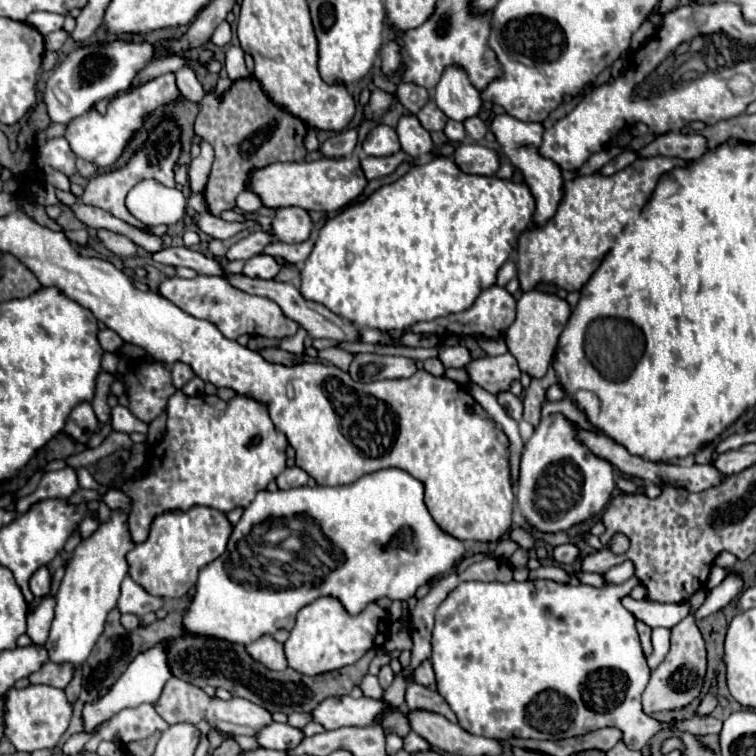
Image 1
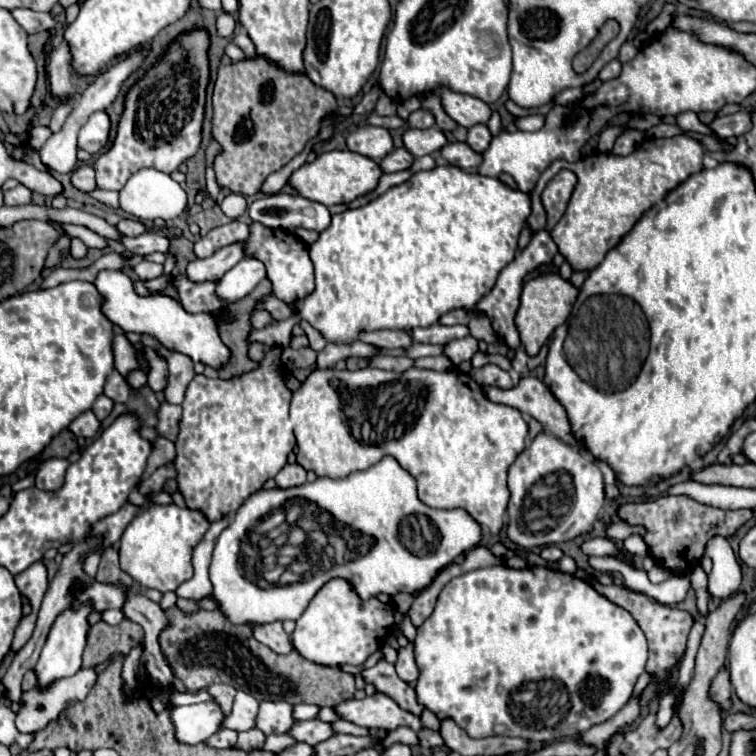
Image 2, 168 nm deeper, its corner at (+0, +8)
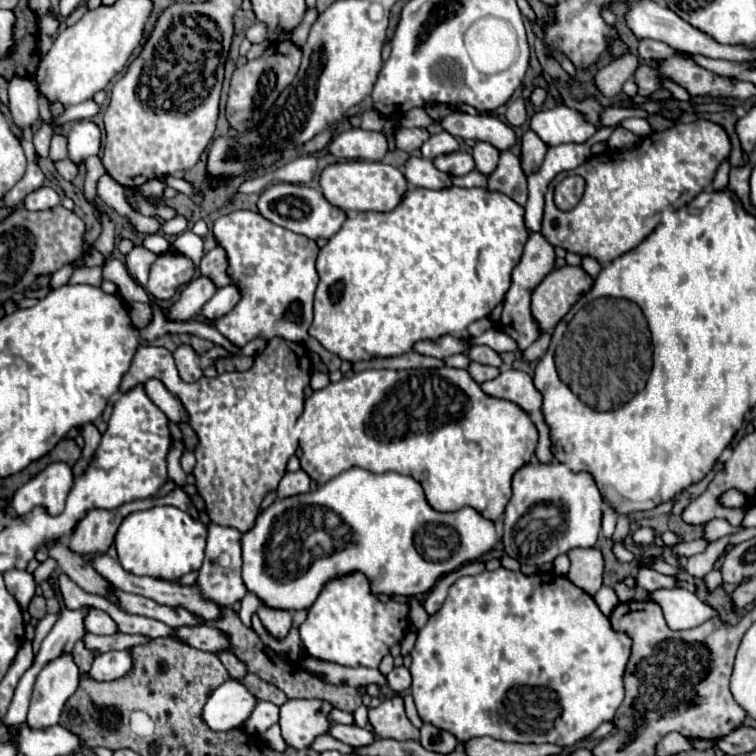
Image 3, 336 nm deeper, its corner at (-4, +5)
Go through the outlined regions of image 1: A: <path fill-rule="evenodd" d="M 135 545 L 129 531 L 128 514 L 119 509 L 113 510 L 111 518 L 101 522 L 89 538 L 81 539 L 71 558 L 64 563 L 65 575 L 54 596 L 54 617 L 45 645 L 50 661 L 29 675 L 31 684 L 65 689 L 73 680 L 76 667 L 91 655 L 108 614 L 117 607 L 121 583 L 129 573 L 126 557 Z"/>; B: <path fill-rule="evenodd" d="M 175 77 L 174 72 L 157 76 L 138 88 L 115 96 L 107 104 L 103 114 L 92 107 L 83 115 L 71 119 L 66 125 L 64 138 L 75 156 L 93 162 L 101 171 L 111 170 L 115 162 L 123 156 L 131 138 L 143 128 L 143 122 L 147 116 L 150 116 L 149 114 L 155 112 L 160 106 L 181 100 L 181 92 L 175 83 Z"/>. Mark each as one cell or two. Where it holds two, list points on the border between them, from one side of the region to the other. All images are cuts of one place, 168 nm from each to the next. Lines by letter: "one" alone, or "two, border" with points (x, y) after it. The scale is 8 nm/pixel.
A: two, border (50, 661), (70, 662), (75, 667)
B: one

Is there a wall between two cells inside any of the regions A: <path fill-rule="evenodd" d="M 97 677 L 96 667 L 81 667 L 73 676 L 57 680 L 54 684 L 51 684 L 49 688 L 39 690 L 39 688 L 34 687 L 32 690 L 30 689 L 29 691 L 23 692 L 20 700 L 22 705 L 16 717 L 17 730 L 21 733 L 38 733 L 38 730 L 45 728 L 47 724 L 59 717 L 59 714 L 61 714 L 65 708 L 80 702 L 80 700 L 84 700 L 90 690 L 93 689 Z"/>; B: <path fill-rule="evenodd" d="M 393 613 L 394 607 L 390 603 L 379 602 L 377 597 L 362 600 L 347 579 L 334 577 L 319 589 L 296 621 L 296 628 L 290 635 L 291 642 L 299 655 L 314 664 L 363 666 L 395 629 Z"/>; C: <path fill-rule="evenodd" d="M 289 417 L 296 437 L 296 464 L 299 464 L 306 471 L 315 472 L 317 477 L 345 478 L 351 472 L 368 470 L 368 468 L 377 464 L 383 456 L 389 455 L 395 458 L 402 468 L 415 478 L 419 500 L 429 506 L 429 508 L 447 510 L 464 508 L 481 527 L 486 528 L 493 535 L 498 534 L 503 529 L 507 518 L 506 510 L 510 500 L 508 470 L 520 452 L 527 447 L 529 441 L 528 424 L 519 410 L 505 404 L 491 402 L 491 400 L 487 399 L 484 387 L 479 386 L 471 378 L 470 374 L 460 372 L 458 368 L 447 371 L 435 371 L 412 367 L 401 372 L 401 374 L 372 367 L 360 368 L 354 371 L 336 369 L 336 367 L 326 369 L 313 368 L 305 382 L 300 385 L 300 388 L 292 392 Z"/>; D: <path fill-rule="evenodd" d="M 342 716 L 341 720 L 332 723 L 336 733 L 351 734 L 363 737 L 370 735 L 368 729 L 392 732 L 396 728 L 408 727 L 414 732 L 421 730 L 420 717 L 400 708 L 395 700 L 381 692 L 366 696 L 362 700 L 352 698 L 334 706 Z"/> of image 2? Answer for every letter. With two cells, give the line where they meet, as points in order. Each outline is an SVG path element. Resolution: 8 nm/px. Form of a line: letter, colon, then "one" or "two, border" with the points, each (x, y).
A: one
B: one
C: one
D: two, border (342, 719), (344, 718), (368, 728)

